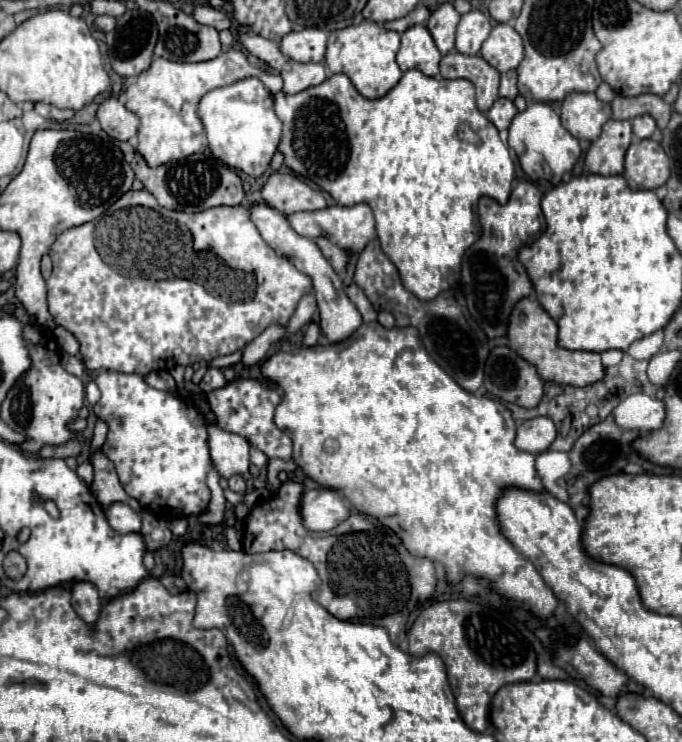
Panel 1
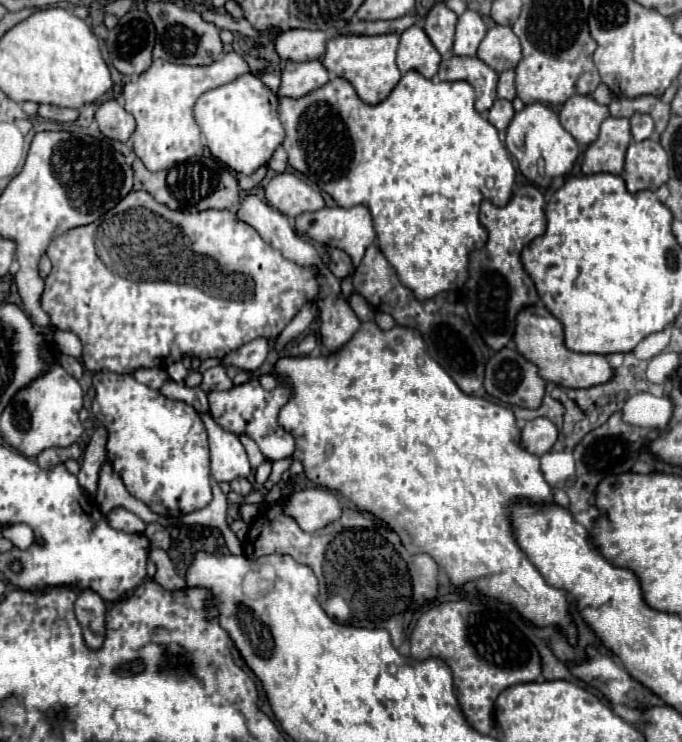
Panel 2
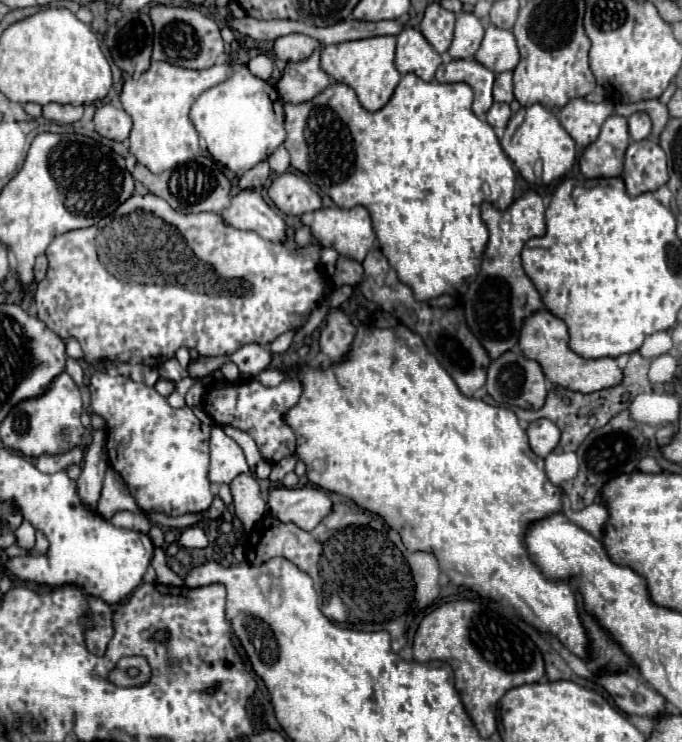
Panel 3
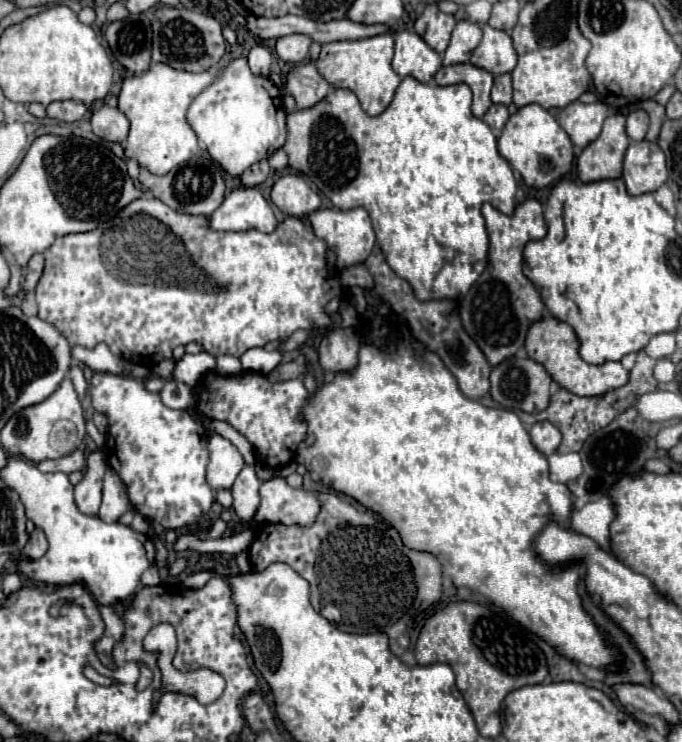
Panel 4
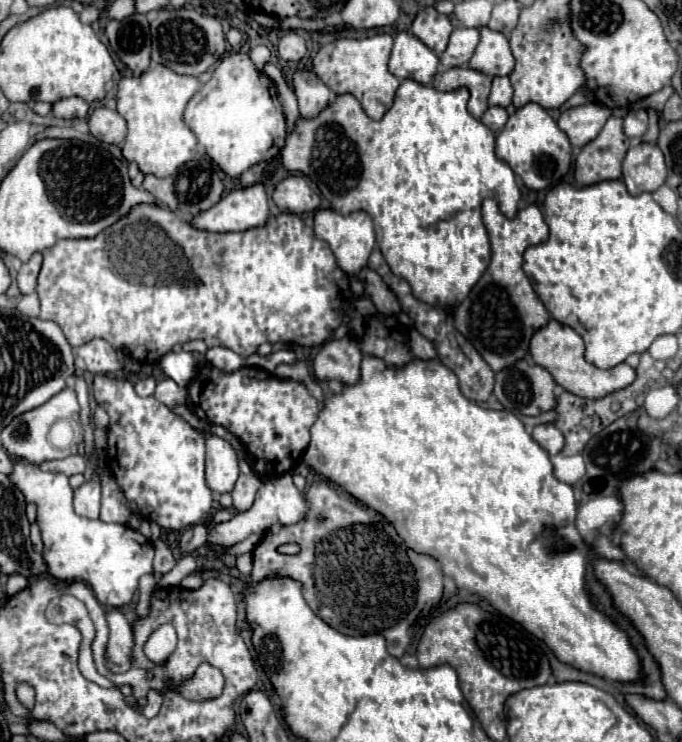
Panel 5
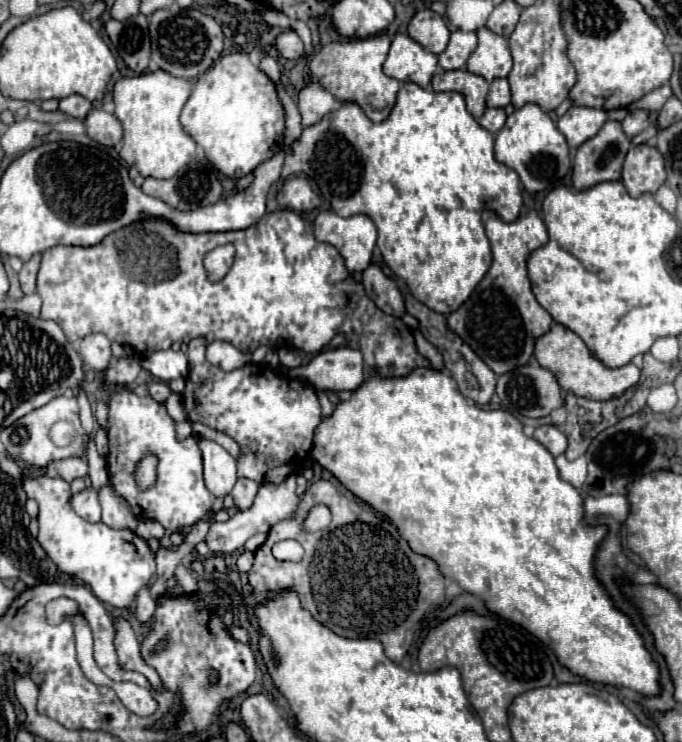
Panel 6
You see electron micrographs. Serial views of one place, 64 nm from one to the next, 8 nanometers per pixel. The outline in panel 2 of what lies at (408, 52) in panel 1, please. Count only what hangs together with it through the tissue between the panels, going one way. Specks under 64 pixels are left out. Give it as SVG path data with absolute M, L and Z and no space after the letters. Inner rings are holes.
M410 26L400 34L396 64L402 74L416 70L426 78L432 78L438 72L440 54L420 26Z

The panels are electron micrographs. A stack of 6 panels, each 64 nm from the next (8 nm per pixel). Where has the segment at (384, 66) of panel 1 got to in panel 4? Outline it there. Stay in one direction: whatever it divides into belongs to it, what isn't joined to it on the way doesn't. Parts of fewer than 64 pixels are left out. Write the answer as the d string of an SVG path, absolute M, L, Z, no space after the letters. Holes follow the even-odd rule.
M388 32L362 40L330 42L322 46L322 52L316 60L316 68L322 74L322 78L328 80L334 88L352 90L368 116L378 116L390 106L394 92L400 84L400 76L390 66L392 54L394 54L394 36Z

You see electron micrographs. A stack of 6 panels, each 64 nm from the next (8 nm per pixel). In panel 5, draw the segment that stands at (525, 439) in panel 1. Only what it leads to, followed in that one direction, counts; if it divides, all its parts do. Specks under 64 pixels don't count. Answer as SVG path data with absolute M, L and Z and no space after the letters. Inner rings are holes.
M540 424L534 428L532 438L550 454L556 456L564 448L564 436L554 424Z

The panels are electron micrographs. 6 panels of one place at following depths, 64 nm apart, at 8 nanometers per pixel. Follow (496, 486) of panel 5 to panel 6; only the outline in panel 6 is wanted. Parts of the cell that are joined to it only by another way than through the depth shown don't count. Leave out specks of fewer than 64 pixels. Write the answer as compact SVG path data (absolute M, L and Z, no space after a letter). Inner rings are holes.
M418 368L418 370L414 370L414 372L410 372L408 376L402 376L402 378L380 378L380 376L376 376L376 374L372 372L372 380L370 380L370 382L364 382L358 390L354 390L354 394L352 394L350 400L340 402L340 404L336 406L334 414L332 414L328 420L322 420L322 422L320 422L320 426L318 426L316 432L314 432L312 458L314 458L316 462L320 462L326 470L330 470L330 472L332 472L332 474L334 474L334 476L336 476L336 478L338 478L338 480L340 480L352 494L354 494L354 496L358 496L360 500L368 502L372 508L376 508L376 510L382 512L386 518L390 518L390 520L396 524L396 528L400 530L400 536L410 544L410 548L412 548L414 552L422 554L422 556L432 558L432 560L438 564L440 572L442 572L446 578L452 576L452 580L456 580L466 592L470 592L470 594L474 594L474 596L480 596L480 598L488 598L488 610L490 610L490 612L494 612L494 614L498 614L498 616L510 620L510 622L522 626L522 628L528 630L532 636L536 636L538 640L542 640L548 648L552 648L552 650L558 654L560 664L566 666L572 674L578 674L578 676L582 676L582 678L586 678L586 680L590 680L590 682L602 682L602 684L610 684L610 686L624 686L624 688L630 688L630 690L640 692L640 694L644 694L644 696L660 696L662 686L660 686L660 668L658 668L658 664L654 662L652 654L646 650L644 640L642 640L640 632L634 628L632 620L630 620L622 610L616 608L612 596L606 592L604 584L598 582L596 572L594 572L594 558L596 558L596 552L598 552L600 542L602 542L602 540L606 538L606 534L608 534L608 528L606 528L604 524L586 524L586 522L584 522L584 498L578 494L578 490L576 490L572 484L568 484L568 482L564 482L564 480L560 478L560 472L558 472L558 468L556 468L556 464L554 464L554 456L550 456L550 452L548 452L546 448L542 448L542 444L538 444L534 438L524 436L524 432L522 432L522 424L520 424L510 412L506 412L506 410L482 410L482 408L478 408L478 406L468 404L466 398L458 392L458 386L456 386L454 378L450 378L448 372L438 372L438 370L432 370L432 368Z

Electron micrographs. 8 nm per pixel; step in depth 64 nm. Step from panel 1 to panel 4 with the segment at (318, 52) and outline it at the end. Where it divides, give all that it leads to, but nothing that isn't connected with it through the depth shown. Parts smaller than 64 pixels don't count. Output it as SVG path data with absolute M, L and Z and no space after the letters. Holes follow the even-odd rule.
M290 34L290 36L282 36L276 42L276 54L278 58L282 58L284 62L300 62L306 58L308 48L310 48L310 38L302 36L302 34Z

